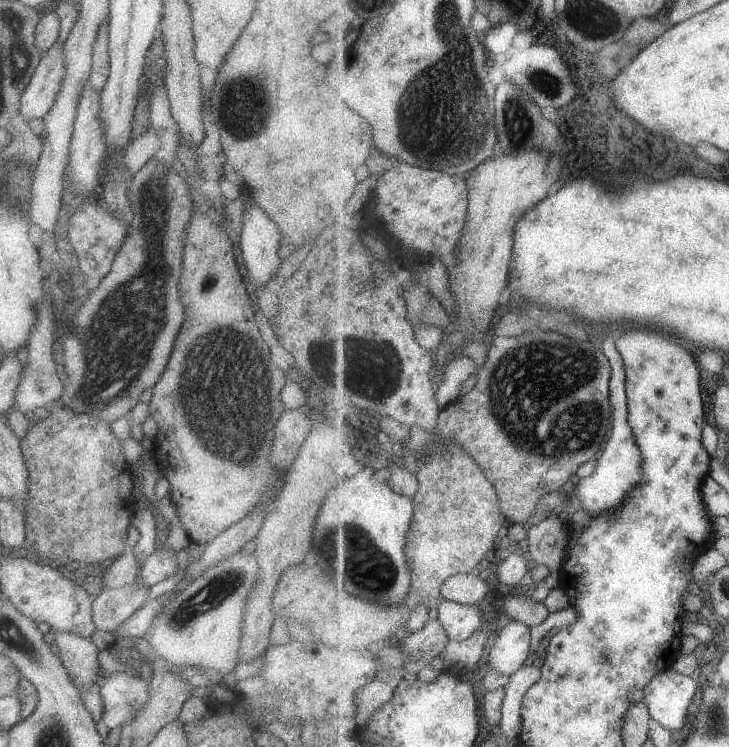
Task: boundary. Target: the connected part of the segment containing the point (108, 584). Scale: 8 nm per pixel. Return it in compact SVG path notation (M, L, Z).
M124 551L101 576L103 588L124 588L136 582L140 572L140 560L132 551Z

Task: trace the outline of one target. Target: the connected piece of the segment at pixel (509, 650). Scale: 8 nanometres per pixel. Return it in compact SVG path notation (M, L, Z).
M521 619L511 620L497 635L489 653L489 670L512 677L524 667L524 662L532 654L532 626Z

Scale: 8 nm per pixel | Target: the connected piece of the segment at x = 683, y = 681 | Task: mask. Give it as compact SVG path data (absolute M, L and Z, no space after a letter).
M670 668L654 676L654 681L644 690L644 702L648 704L655 722L672 731L682 730L688 724L698 688L700 683L696 682L696 678Z

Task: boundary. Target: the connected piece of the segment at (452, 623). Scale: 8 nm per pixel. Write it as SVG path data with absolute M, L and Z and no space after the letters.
M447 599L440 605L439 622L450 635L452 641L472 638L484 626L484 612L480 605L465 605Z

